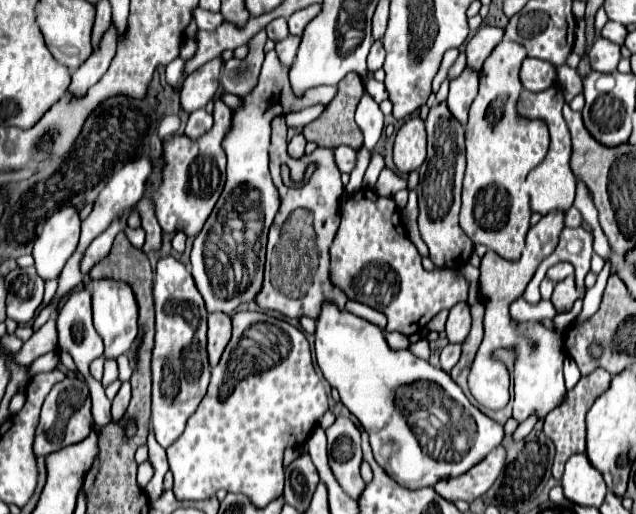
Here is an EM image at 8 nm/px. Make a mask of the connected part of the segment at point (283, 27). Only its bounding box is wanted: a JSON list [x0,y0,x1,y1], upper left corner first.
[267,19,289,41]

